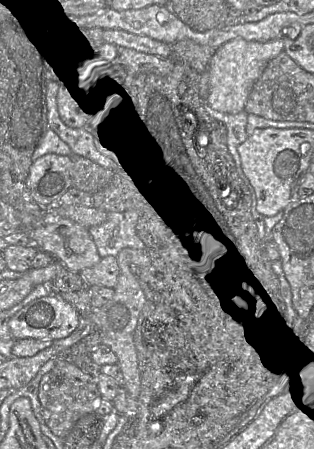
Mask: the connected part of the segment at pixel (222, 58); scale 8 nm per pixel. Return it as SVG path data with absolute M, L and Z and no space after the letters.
M236 38L217 48L207 68L209 73L207 104L227 114L243 111L254 83L259 79L267 64L284 51L284 46L282 38L266 42Z

